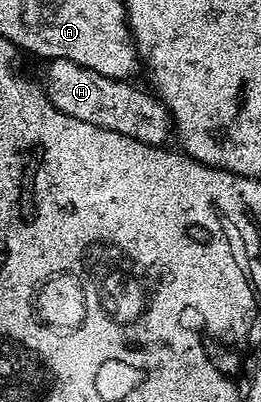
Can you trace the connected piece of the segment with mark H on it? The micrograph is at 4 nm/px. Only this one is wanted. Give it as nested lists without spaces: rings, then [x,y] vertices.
[[[65,58],[52,60],[46,67],[45,91],[49,102],[53,102],[53,106],[63,114],[69,114],[69,118],[81,118],[81,122],[137,138],[137,142],[152,146],[166,145],[167,139],[172,139],[171,112],[150,91],[142,92],[126,80],[105,78],[105,74],[77,66],[77,62]]]

